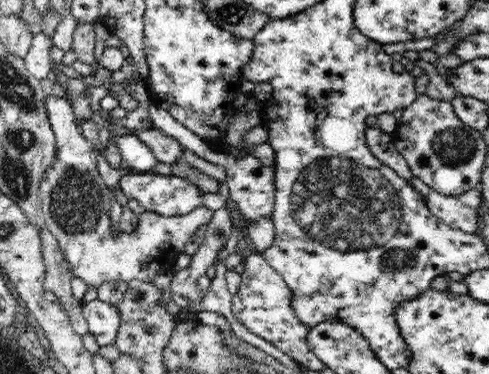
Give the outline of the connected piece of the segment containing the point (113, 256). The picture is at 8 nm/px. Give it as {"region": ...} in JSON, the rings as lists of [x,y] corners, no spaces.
{"region":[[[47,94],[45,106],[58,149],[53,164],[40,182],[42,216],[47,230],[58,240],[74,277],[82,279],[89,287],[99,288],[109,280],[151,283],[156,274],[173,273],[173,262],[184,253],[189,237],[203,225],[207,226],[214,212],[199,207],[185,216],[165,217],[144,211],[132,233],[113,235],[109,216],[113,196],[99,175],[97,153],[83,136],[71,103],[65,96]]]}

